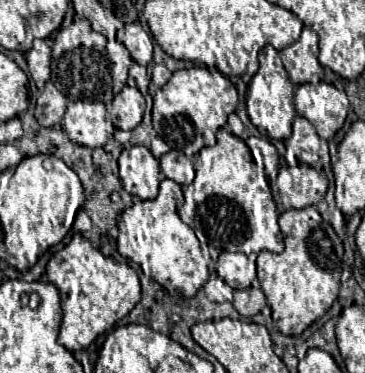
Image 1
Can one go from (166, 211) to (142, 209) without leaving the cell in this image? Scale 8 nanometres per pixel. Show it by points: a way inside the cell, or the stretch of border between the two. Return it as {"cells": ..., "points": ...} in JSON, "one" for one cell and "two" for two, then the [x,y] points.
{"cells":"one","points":[[154,206]]}

